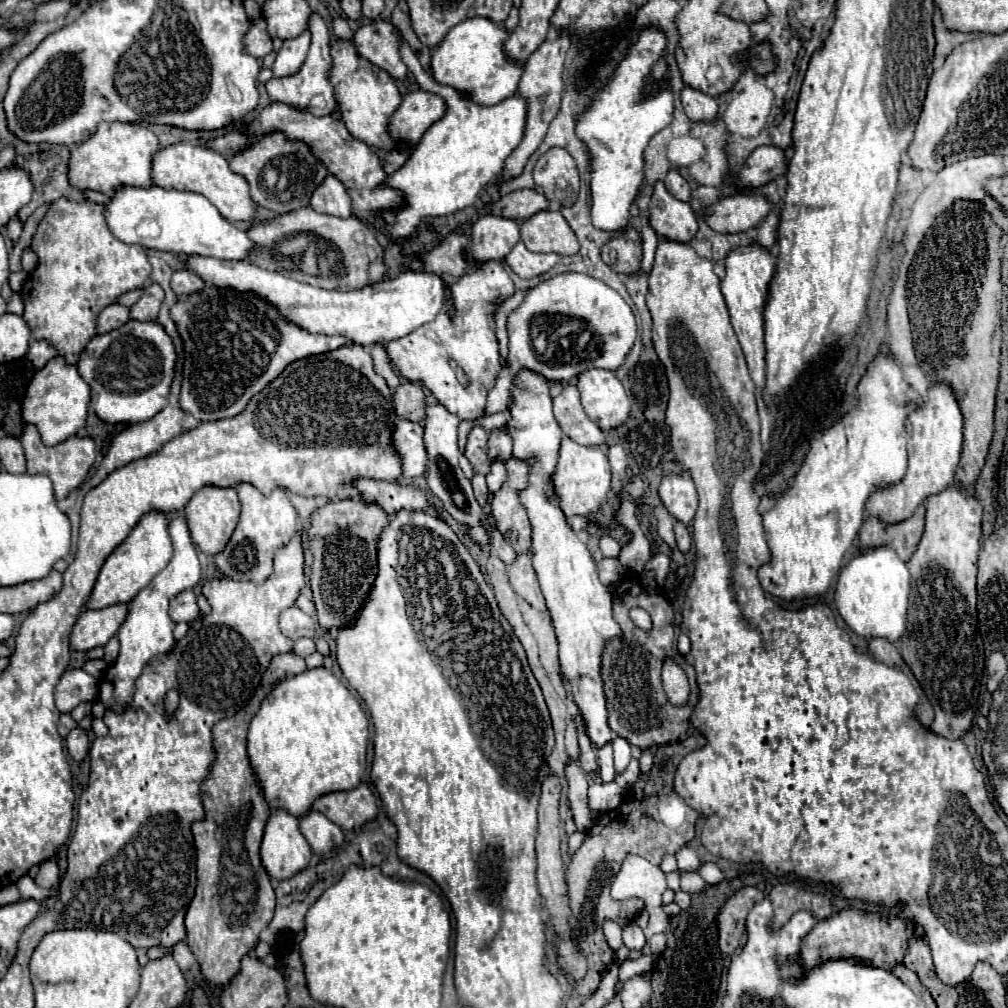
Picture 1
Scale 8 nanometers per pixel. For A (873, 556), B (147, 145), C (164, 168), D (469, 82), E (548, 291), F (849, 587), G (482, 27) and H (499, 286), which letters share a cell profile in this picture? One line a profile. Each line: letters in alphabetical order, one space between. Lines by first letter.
A F
B
C
D G
E
H

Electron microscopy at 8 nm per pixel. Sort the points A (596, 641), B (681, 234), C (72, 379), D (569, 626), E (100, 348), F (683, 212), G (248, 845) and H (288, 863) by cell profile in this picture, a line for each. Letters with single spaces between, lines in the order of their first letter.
A D
B F
C
E
G
H

